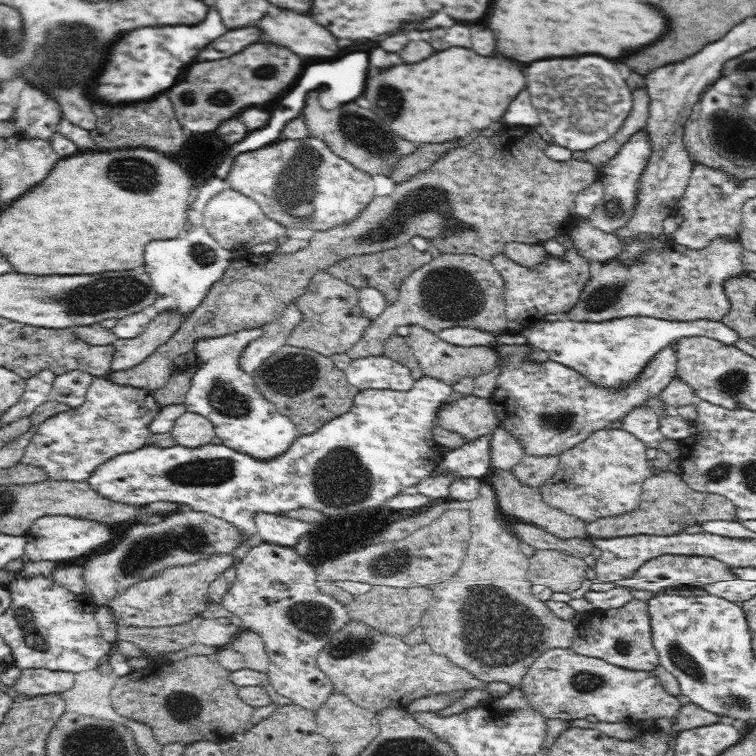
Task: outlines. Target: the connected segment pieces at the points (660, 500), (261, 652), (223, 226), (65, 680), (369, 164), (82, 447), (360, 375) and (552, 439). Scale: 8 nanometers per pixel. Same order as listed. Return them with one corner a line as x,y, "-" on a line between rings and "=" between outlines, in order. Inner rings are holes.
662,471
652,474
642,485
637,509
618,516
607,516
587,525
588,538
621,537
641,534
672,536
687,526
717,520
736,521
736,507
725,496
692,490
682,476
674,472
=
242,629
232,638
232,643
225,648
244,655
246,669
266,672
269,657
266,653
265,643
256,632
=
234,189
223,190
206,204
202,213
205,227
208,228
210,236
228,251
239,249
248,250
251,246
260,243
271,243
272,241
286,238
287,227
279,222
267,218
260,206
249,196
243,195
=
22,669
16,691
29,695
60,695
74,688
76,676
72,672
50,671
48,669
=
318,94
306,97
306,106
302,110
302,120
306,122
308,130
316,138
325,144
340,158
351,162
355,168
363,170
367,174
390,176
394,166
400,162
400,158
414,154
420,144
408,142
392,132
380,116
376,116
372,110
360,108
354,102
344,104
336,110
324,110
318,102
=
95,377
88,386
84,404
75,409
70,408
66,412
59,412
37,426
36,434
26,446
21,462
37,466
39,471
45,472
48,479
54,481
88,480
101,464
111,458
142,448
150,433
150,423
160,410
161,407
156,404
150,391
112,384
107,377
=
386,355
352,359
344,375
357,392
368,389
396,389
404,392
416,382
406,365
=
496,345
494,349
505,366
496,378
496,387
490,398
498,413
499,425
512,433
512,437
520,439
526,454
532,456
560,456
569,448
580,444
591,432
603,429
614,420
626,416
636,405
644,404
644,400
660,394
676,377
676,348
672,345
664,347
655,358
652,368
648,368
648,376
644,376
644,384
628,396
628,400
616,400
616,396
600,396
600,392
592,392
592,388
584,388
580,384
580,376
572,376
568,367
548,360
534,362
527,356
533,347
522,345

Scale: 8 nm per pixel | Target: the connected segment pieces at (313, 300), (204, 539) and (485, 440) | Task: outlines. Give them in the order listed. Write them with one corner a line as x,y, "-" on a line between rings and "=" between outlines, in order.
318,270
311,278
306,290
294,300
301,312
301,320
289,332
288,343
313,350
330,358
333,354
346,353
363,335
372,320
359,310
357,290
333,278
323,270
=
179,511
165,515
160,523
144,524
131,522
125,537
106,553
92,557
82,567
86,592
98,605
106,605
116,593
133,584
145,581
162,569
176,565
191,565
200,559
219,554
228,554
235,549
244,536
232,524
206,512
=
491,434
484,435
464,443
460,448
451,449
430,475
448,472
454,475
454,480
462,477
487,479
494,471
490,466
490,438

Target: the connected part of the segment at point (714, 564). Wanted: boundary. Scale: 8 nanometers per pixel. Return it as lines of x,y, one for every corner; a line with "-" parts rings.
662,555
647,560
640,568
633,572
631,578
616,581
617,586
631,587
636,590
648,590
654,595
660,593
668,594
668,592
682,592
679,586
686,586
686,590
694,590
698,592
696,587
703,584
712,584
720,581
728,580
728,566
723,562
706,556
684,556
684,555

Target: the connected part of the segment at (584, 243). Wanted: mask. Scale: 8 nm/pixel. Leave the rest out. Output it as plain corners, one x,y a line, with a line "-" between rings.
578,218
577,224
568,232
573,247
590,263
605,263
616,258
624,250
624,239
614,233
602,232
590,224
589,219

